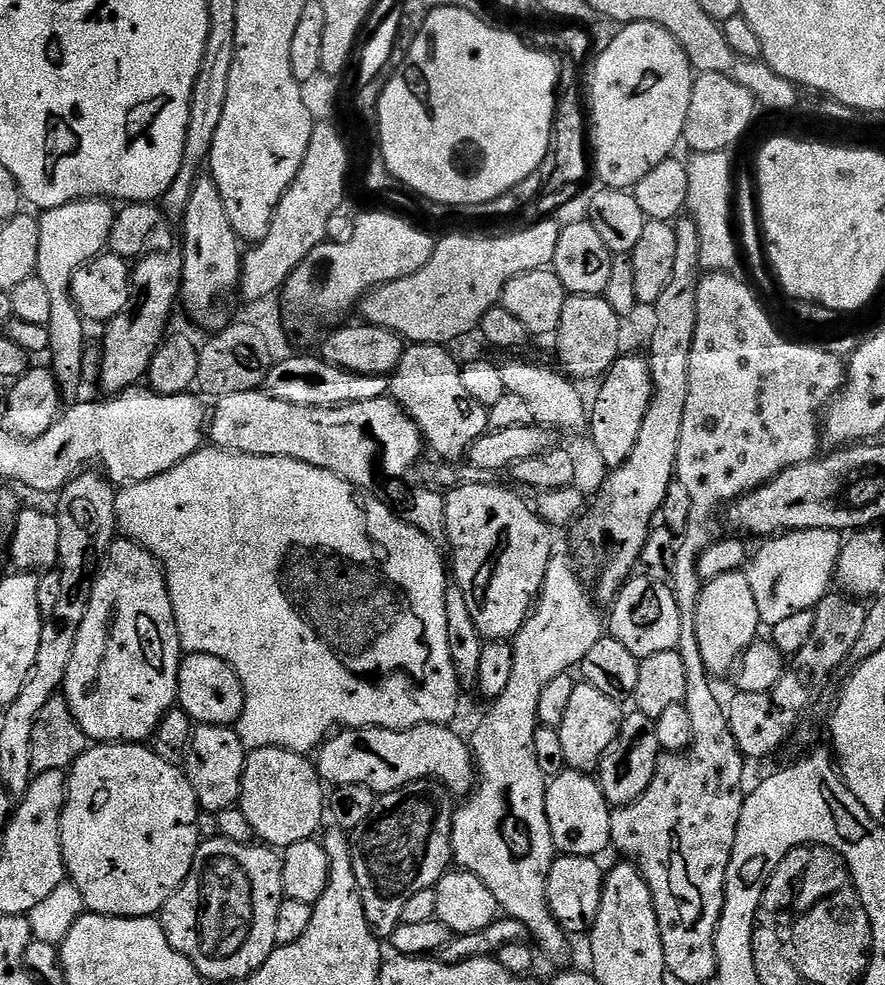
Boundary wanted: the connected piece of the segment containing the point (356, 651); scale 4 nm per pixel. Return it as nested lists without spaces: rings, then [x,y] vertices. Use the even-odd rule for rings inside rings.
[[[215,446],[201,447],[190,458],[186,458],[178,466],[166,470],[166,474],[158,474],[146,482],[129,484],[121,487],[116,494],[116,527],[127,539],[135,540],[143,546],[147,552],[151,552],[160,561],[160,567],[164,570],[164,579],[168,581],[168,593],[176,619],[176,629],[180,639],[181,649],[185,653],[210,654],[214,658],[222,658],[238,674],[238,682],[242,682],[244,691],[244,709],[234,727],[243,742],[245,749],[258,748],[285,748],[291,752],[312,754],[324,743],[326,737],[333,730],[344,728],[413,728],[423,724],[451,725],[456,711],[460,708],[460,695],[462,689],[458,678],[454,674],[454,662],[450,662],[450,642],[446,638],[446,590],[450,583],[449,573],[446,571],[446,560],[440,557],[437,541],[422,534],[414,526],[410,526],[381,497],[374,496],[363,488],[353,488],[350,482],[338,478],[338,474],[330,474],[330,470],[322,470],[310,466],[306,462],[298,462],[294,458],[282,458],[281,456],[255,456],[254,454],[242,454],[241,452],[228,452],[224,448]]]

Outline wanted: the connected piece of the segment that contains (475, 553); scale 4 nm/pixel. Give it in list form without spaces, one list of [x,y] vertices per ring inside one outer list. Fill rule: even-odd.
[[[462,483],[444,496],[446,544],[452,547],[450,568],[454,573],[454,582],[462,594],[466,594],[466,607],[470,609],[470,618],[474,618],[474,626],[478,626],[481,636],[489,641],[507,641],[515,637],[517,630],[528,621],[528,613],[539,597],[548,563],[554,555],[553,529],[541,520],[529,501],[527,504],[518,493],[508,488],[499,488],[498,484]]]

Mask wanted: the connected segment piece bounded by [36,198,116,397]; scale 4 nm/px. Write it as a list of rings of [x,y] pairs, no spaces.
[[[97,198],[95,200],[72,200],[66,206],[58,206],[41,211],[38,216],[40,229],[38,230],[38,266],[36,275],[42,278],[46,285],[46,291],[50,293],[50,322],[46,325],[50,334],[48,352],[52,361],[50,367],[60,384],[60,391],[65,397],[72,396],[79,388],[82,388],[82,358],[84,356],[84,327],[86,321],[76,309],[72,301],[72,279],[74,270],[86,262],[90,262],[95,256],[101,255],[108,247],[108,235],[112,224],[116,221],[116,212],[113,205],[107,199]]]

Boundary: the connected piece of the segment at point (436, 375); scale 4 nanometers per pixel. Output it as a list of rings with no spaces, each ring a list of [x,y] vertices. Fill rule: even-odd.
[[[409,343],[402,362],[390,373],[390,396],[418,426],[425,445],[437,452],[444,462],[465,459],[474,442],[489,431],[488,409],[482,407],[465,390],[460,373],[461,361],[456,361],[442,344]]]

